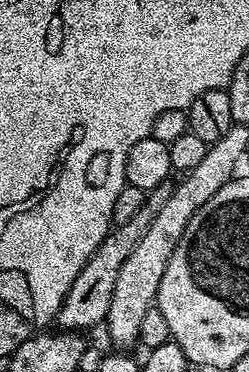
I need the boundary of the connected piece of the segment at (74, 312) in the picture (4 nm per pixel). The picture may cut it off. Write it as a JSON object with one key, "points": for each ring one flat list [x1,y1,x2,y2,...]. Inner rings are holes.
{"points":[[167,183,150,190,141,203,141,208,137,210,137,215,133,215,133,219,129,219,129,223,115,225,111,232,105,235,105,239,99,244,97,251,93,251,93,255,87,260,85,267,81,267,81,275,77,275,77,279,73,279,73,287,69,287,69,291,61,303,57,318,60,330,84,331,83,329,91,329,94,325,102,326,104,324,106,316,109,314,109,303,112,302,113,291,116,288,117,275,120,274,125,259,129,258,137,243,144,238,162,204,169,199,171,190,172,186]]}

